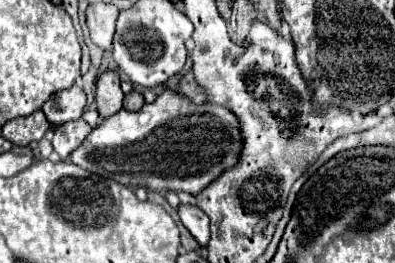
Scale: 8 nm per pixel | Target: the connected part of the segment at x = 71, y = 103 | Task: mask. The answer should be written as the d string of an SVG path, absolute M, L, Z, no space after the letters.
M72 86L66 90L60 90L56 94L52 94L44 106L42 112L46 114L50 124L64 124L70 120L78 120L82 116L82 108L86 104L86 94L82 92L80 86Z

